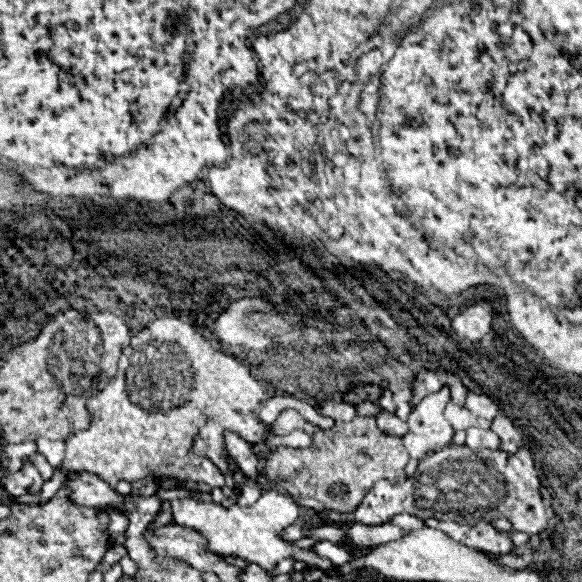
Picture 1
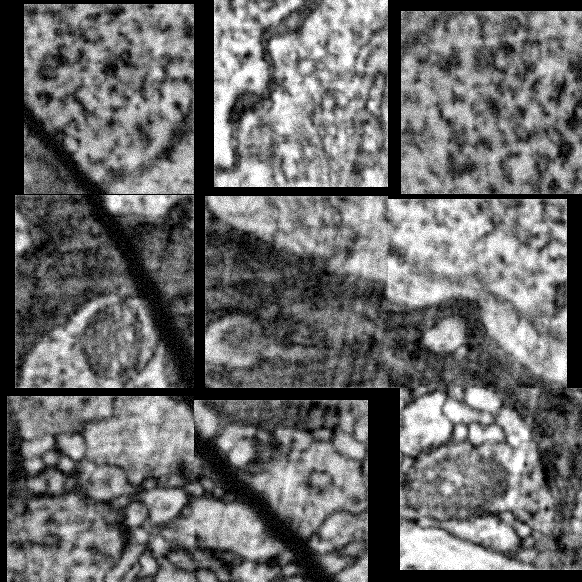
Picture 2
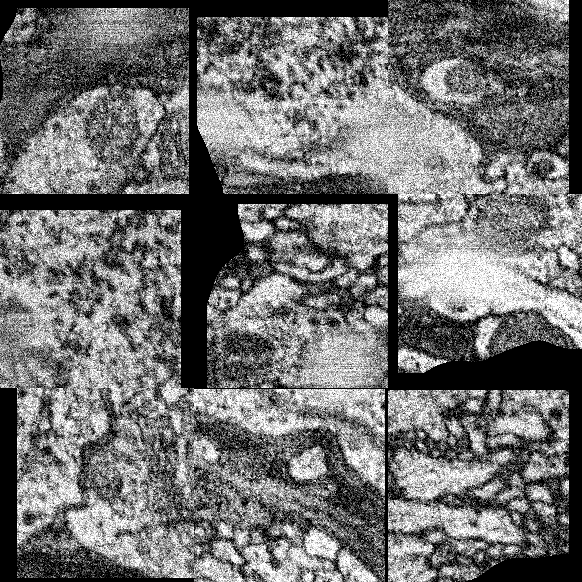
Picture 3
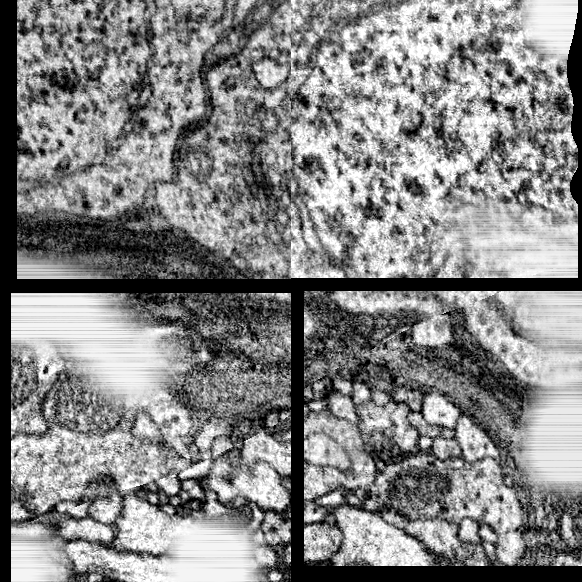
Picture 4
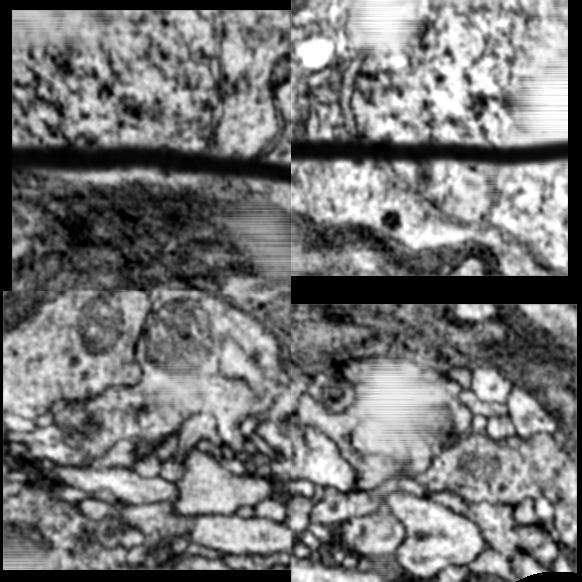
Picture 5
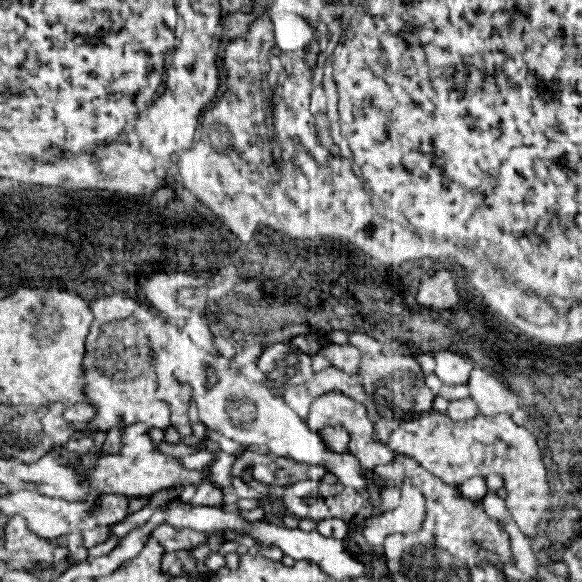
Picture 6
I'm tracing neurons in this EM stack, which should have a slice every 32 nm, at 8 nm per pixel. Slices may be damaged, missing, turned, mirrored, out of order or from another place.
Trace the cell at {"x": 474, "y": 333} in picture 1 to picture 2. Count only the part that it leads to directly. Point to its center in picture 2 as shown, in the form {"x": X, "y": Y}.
{"x": 450, "y": 335}

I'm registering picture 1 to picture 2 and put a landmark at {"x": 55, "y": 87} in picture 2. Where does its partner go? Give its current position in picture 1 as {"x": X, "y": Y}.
{"x": 49, "y": 71}

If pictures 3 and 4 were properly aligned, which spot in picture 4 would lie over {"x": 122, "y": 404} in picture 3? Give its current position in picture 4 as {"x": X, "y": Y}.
{"x": 222, "y": 83}

